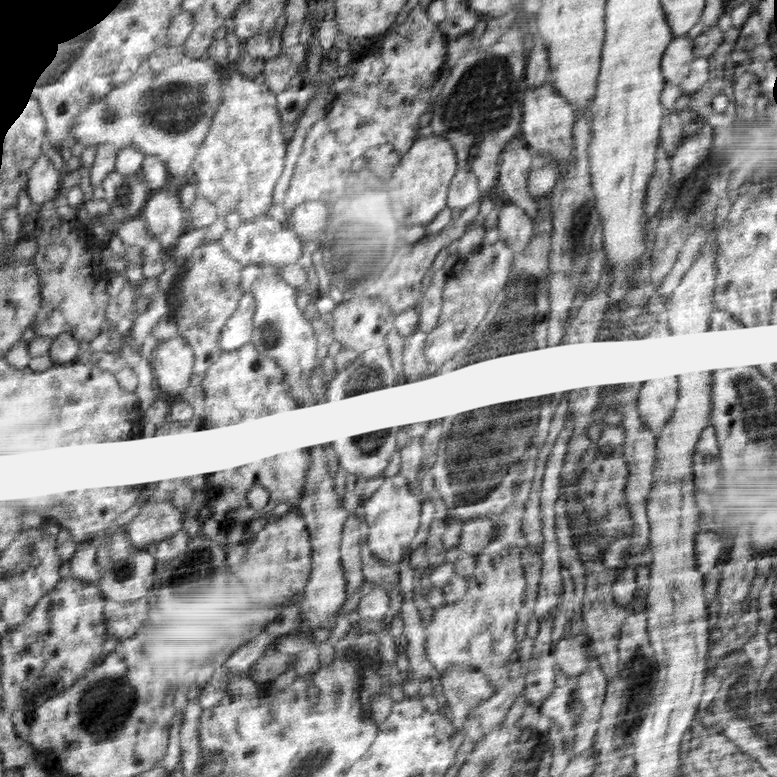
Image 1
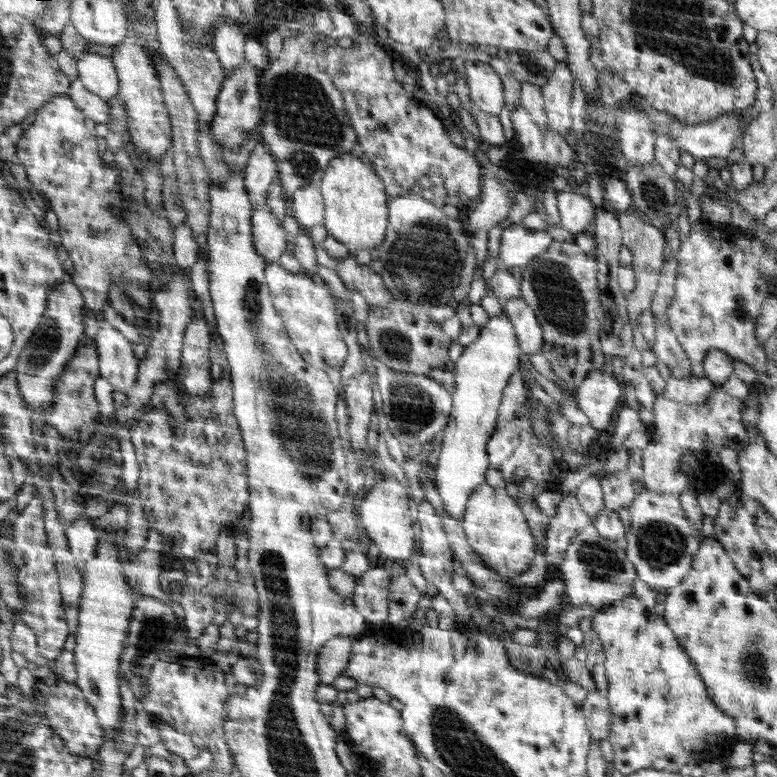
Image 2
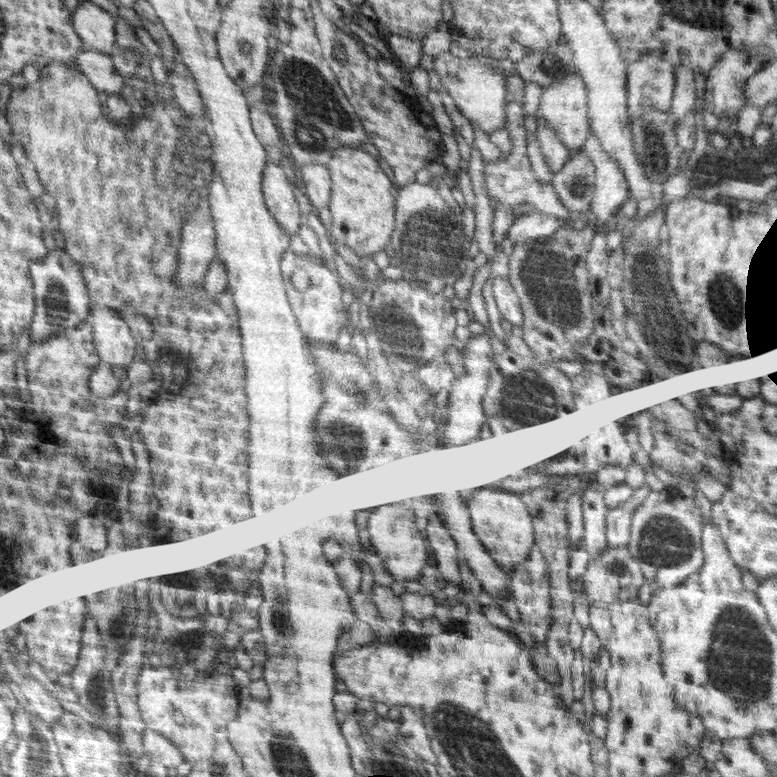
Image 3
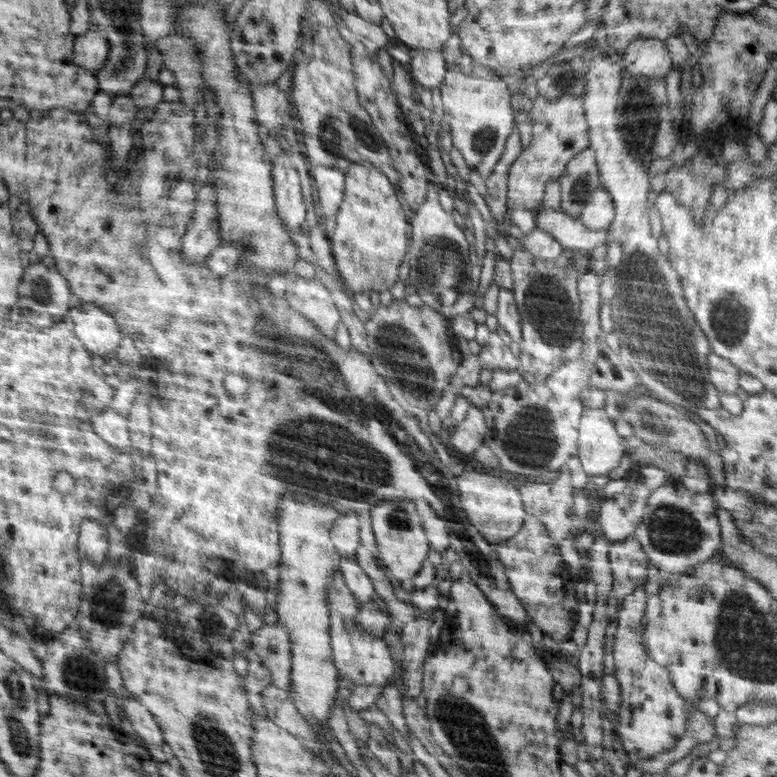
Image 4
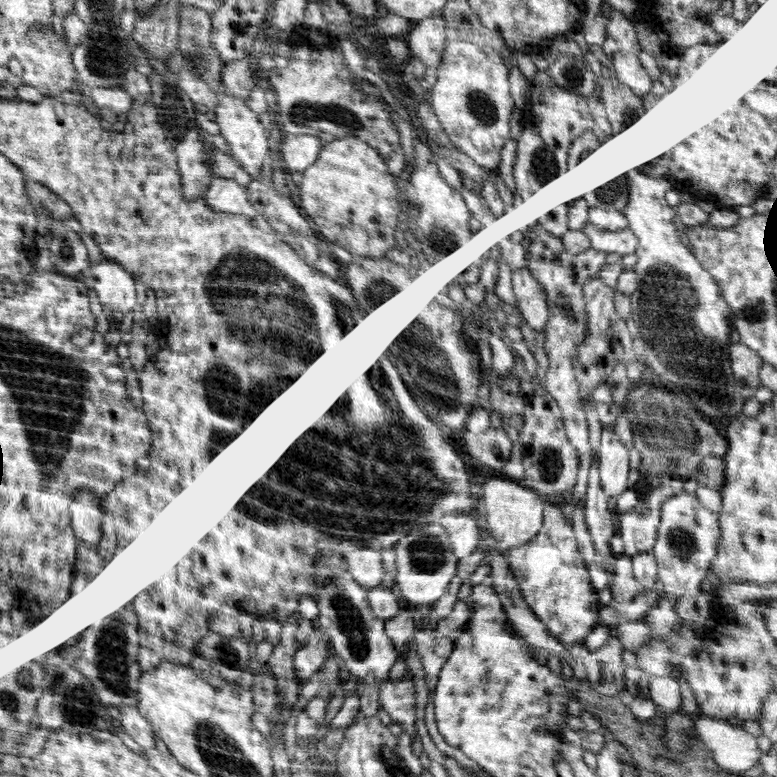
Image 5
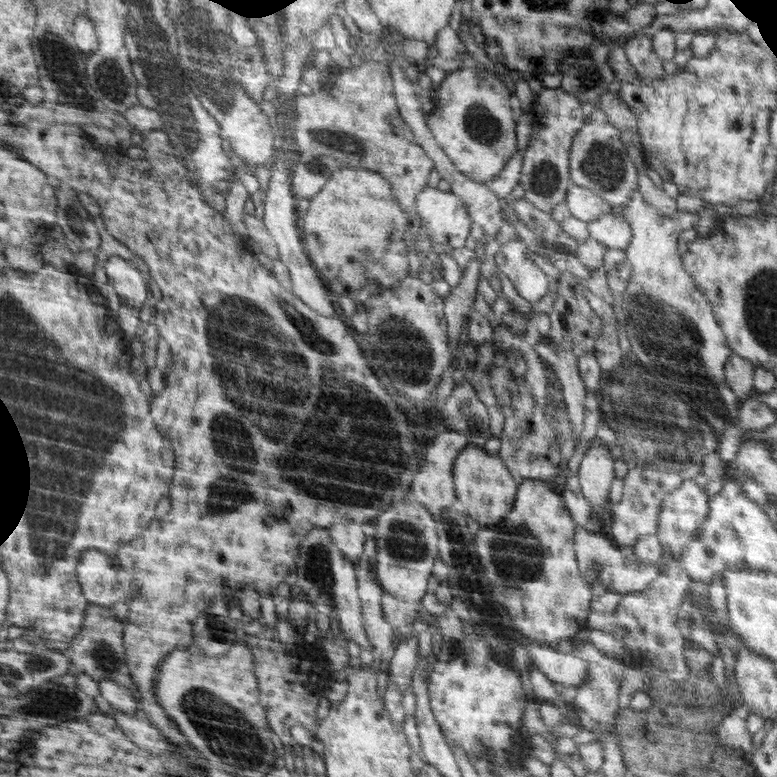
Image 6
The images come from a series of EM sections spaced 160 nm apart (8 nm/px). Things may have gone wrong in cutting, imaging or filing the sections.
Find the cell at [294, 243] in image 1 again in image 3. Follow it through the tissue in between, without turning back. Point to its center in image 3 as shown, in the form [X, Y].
[533, 226]

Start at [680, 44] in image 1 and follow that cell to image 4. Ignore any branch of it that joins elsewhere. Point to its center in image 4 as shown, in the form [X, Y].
[91, 50]

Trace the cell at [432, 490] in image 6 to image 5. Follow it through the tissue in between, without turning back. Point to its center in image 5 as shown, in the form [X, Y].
[465, 527]

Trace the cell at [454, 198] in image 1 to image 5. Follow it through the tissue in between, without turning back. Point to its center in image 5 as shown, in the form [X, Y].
[300, 148]

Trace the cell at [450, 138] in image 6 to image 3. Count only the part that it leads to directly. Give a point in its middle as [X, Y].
[479, 91]

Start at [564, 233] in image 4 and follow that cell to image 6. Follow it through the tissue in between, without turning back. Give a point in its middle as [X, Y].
[613, 230]

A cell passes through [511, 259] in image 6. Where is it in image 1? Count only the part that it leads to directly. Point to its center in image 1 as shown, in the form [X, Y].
[235, 331]

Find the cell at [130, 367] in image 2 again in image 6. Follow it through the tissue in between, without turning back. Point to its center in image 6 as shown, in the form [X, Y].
[129, 284]

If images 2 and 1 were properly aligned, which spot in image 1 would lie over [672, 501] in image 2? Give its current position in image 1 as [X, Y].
[107, 522]

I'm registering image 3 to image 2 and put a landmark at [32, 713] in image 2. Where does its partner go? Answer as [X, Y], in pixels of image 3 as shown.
[44, 741]

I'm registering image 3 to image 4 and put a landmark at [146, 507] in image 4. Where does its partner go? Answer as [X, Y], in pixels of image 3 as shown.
[145, 509]

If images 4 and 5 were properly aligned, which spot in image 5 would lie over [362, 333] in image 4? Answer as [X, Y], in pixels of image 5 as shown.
[340, 279]

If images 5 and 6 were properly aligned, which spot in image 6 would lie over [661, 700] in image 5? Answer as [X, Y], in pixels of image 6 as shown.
[651, 695]

